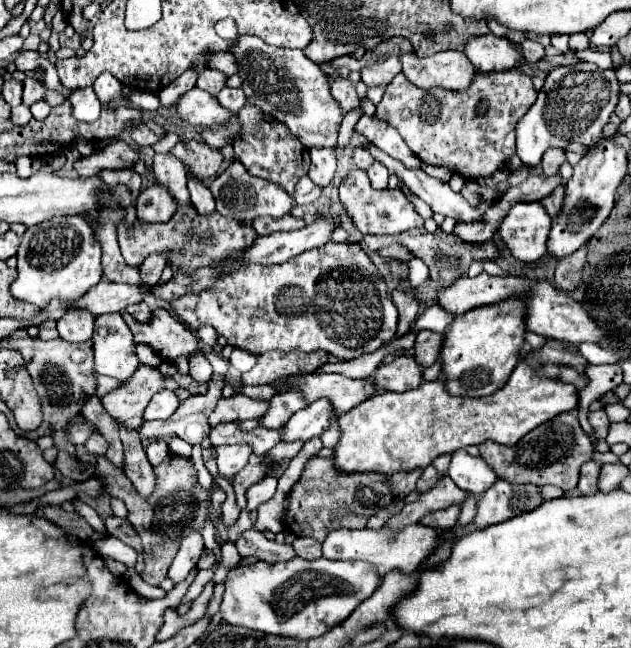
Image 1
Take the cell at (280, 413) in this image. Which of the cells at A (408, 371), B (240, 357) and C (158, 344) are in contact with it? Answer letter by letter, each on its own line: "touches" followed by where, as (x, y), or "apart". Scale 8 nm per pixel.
A: apart
B: apart
C: apart

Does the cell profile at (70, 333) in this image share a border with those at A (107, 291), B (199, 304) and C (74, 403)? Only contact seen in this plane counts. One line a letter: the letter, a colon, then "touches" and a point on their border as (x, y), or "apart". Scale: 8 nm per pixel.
A: touches (84, 309)
B: apart
C: touches (74, 342)

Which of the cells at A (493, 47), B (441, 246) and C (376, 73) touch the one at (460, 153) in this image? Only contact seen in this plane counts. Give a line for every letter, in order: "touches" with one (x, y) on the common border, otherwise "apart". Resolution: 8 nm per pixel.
A: touches (498, 71)
B: apart
C: touches (392, 78)

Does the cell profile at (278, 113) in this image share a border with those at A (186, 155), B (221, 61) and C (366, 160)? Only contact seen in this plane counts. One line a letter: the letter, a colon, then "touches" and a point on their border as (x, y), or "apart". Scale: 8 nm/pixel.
A: apart
B: touches (235, 62)
C: apart

